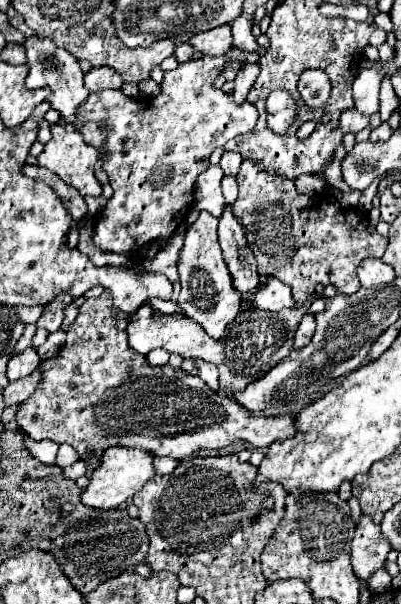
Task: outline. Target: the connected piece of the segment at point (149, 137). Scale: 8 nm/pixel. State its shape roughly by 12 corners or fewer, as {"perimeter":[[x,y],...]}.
{"perimeter":[[223,56],[143,102],[91,94],[73,128],[113,188],[93,242],[133,254],[191,210],[211,152],[255,128]]}

